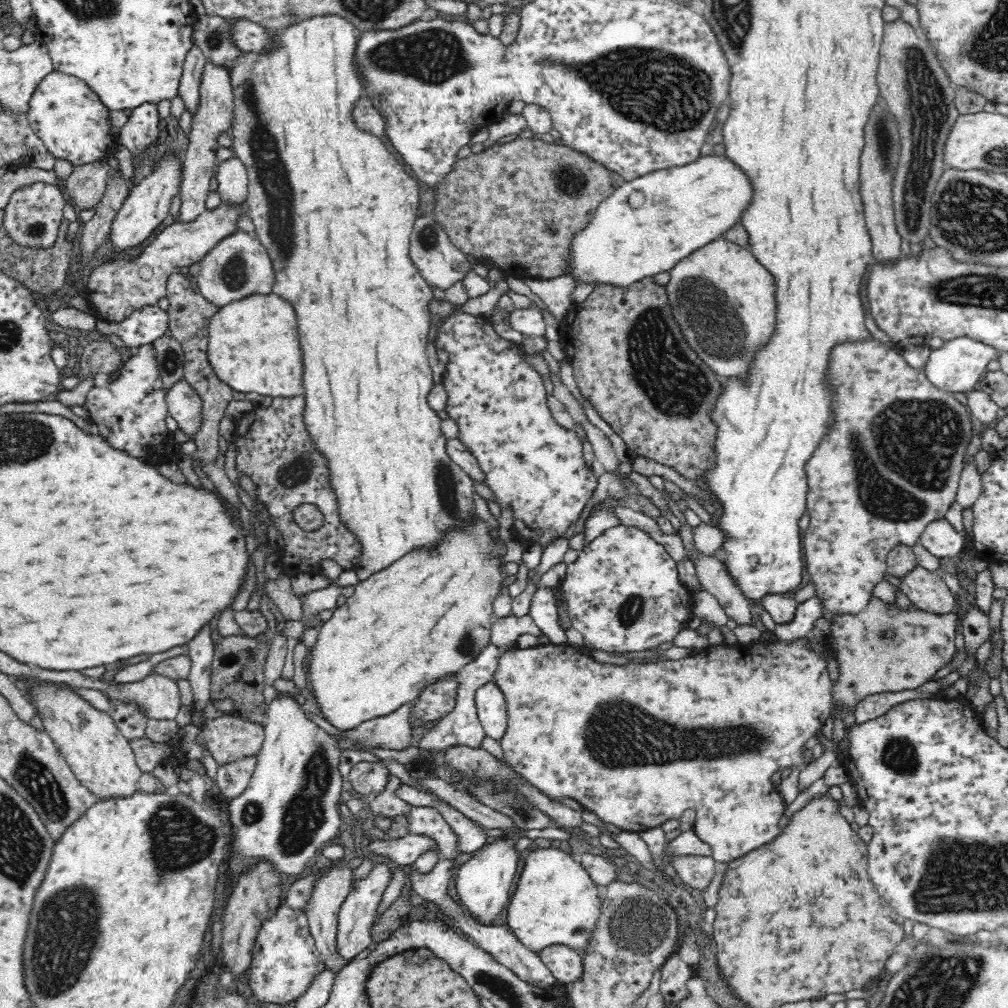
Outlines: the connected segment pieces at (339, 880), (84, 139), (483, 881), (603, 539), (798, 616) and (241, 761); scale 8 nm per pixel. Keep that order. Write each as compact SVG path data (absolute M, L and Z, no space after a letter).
M342 860L332 862L330 872L318 880L310 904L304 914L307 915L309 921L309 929L313 939L315 940L315 947L318 949L320 960L324 964L325 970L329 970L334 978L340 974L342 968L346 968L350 964L351 959L342 957L342 953L338 951L338 918L341 904L345 901L349 890L351 889L352 870Z
M50 72L36 86L34 94L28 101L27 115L31 129L43 140L52 156L70 160L74 165L94 162L98 159L112 160L112 153L118 140L112 136L109 111L103 107L100 99L81 82L79 78L61 72Z
M498 838L492 844L486 844L468 862L456 868L455 887L462 904L479 926L494 926L502 912L509 906L508 890L512 886L520 852L515 850L515 841L510 838Z
M620 523L601 532L578 553L576 561L566 566L566 576L560 581L559 592L568 604L570 624L594 649L617 655L652 650L674 640L694 615L694 592L680 580L677 562L650 533Z
M810 598L798 603L793 617L788 622L776 623L774 634L783 641L793 641L798 637L811 636L814 622L818 618L824 617L822 614L822 604L817 598Z
M254 754L217 765L216 785L220 789L221 796L226 800L232 800L242 795L254 777L256 762L258 756Z

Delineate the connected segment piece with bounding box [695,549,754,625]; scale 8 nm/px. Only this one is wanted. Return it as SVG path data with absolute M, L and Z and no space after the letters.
M698 549L695 553L697 574L703 590L718 599L728 618L735 620L736 624L750 625L754 612L748 597L729 572L727 564L714 556L704 555Z

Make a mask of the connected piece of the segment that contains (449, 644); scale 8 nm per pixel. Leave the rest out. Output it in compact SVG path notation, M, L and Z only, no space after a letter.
M474 512L465 523L448 527L431 547L413 548L410 552L404 553L398 560L389 564L388 568L374 572L374 574L361 580L354 588L353 595L347 598L344 605L334 609L331 618L321 626L316 643L310 650L306 680L312 688L312 694L314 694L314 709L338 730L354 729L362 722L374 720L378 716L392 714L400 706L416 700L430 684L435 684L438 680L444 680L448 676L458 675L462 668L468 667L470 662L474 662L482 654L482 650L488 648L488 644L491 644L492 626L494 626L497 618L494 613L494 602L498 600L505 589L505 562L502 561L503 555L498 552L498 540L496 540L497 538L494 538L494 534L492 534L492 528Z

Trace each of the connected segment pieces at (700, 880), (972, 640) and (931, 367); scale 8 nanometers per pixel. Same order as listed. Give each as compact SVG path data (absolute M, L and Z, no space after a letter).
M680 856L670 860L682 884L704 892L716 876L716 860L710 856Z
M972 606L961 620L965 654L975 656L976 650L990 640L990 620L977 606Z
M970 339L948 340L940 348L932 349L923 372L936 388L951 394L966 394L973 391L991 361L999 360L998 353L990 346Z

